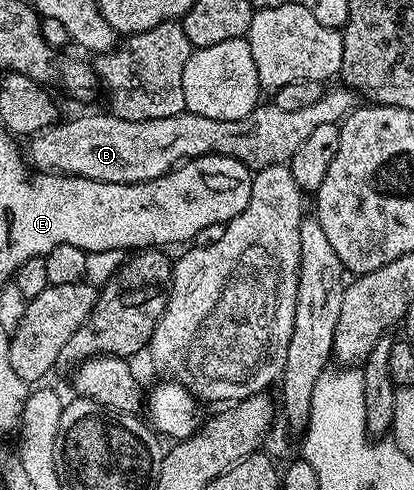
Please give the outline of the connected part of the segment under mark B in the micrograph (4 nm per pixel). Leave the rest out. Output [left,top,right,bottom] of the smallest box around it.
[26,88,358,183]

